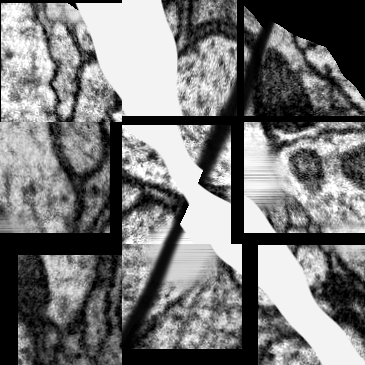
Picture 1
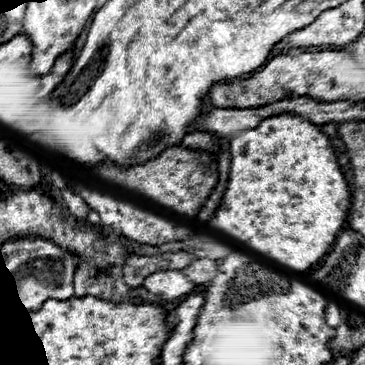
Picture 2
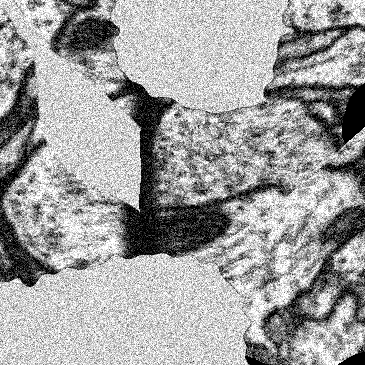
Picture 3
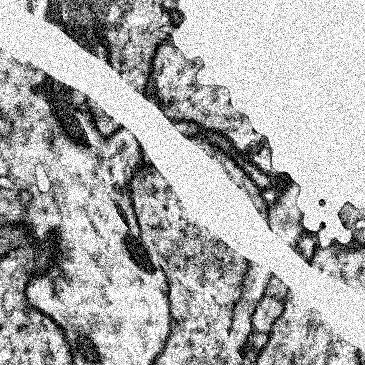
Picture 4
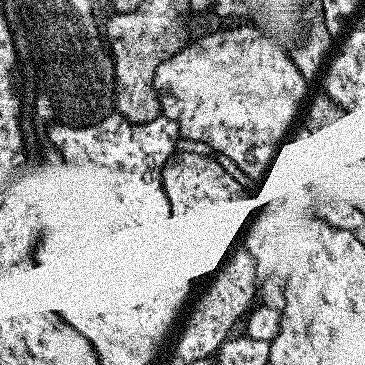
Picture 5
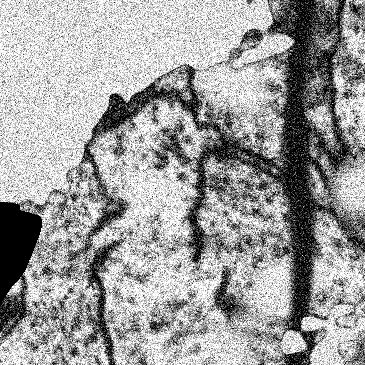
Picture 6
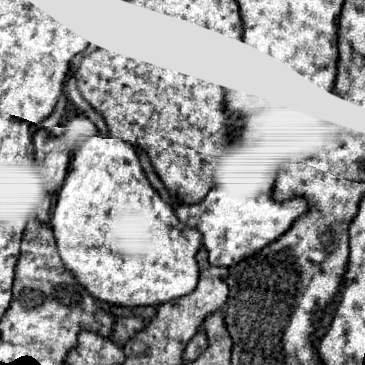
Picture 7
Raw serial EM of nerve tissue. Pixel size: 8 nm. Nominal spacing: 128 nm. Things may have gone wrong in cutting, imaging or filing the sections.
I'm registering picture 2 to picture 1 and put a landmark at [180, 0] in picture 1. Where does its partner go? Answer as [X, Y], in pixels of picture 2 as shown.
[364, 91]

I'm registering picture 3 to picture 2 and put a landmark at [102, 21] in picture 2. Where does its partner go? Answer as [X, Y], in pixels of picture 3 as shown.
[292, 300]

